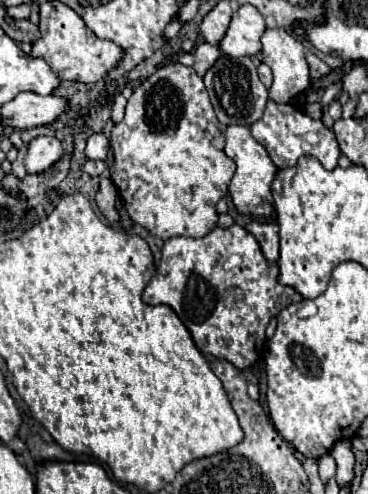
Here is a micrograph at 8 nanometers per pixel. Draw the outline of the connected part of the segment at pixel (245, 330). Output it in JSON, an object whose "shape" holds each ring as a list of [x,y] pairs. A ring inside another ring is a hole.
{"shape":[[[242,226],[214,228],[204,238],[170,238],[162,248],[156,274],[144,288],[142,300],[150,306],[170,306],[182,324],[190,330],[196,348],[202,354],[224,358],[240,370],[252,368],[264,350],[264,332],[268,322],[288,304],[302,296],[284,284],[278,284],[278,266],[270,264],[258,240]]]}

